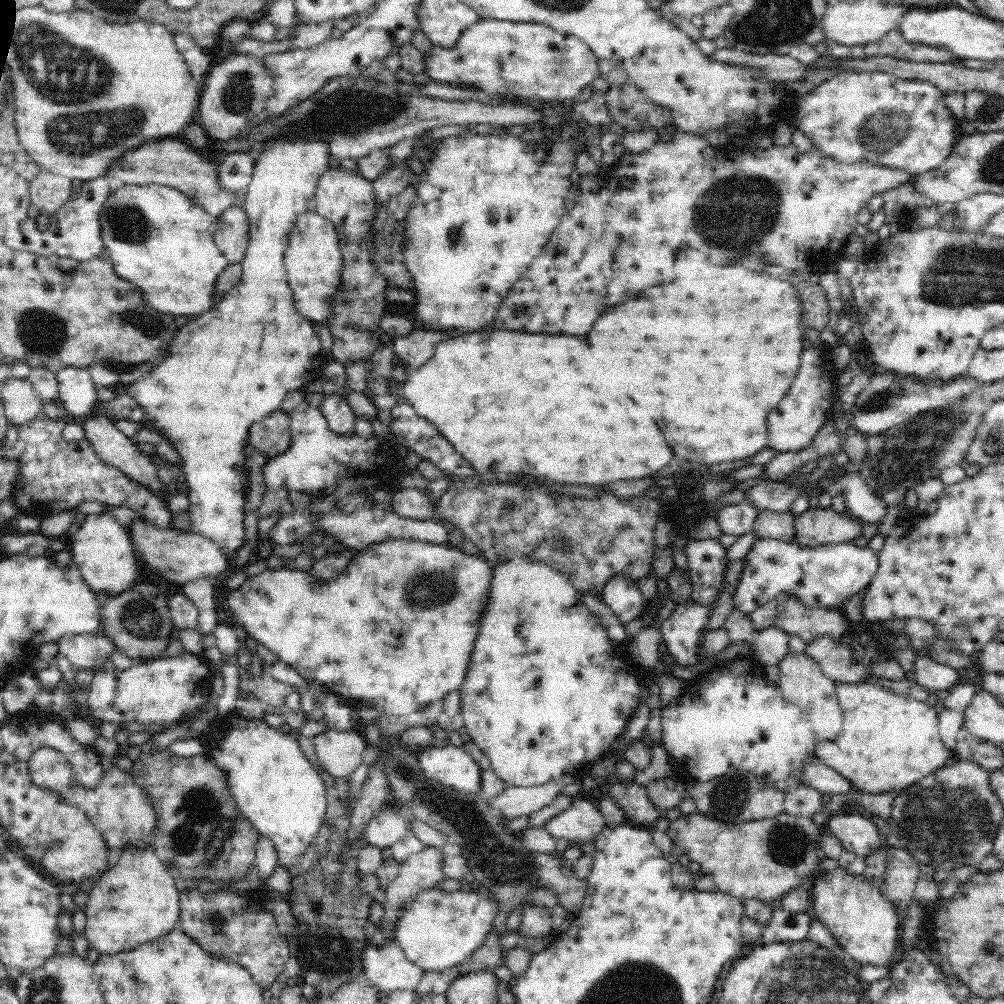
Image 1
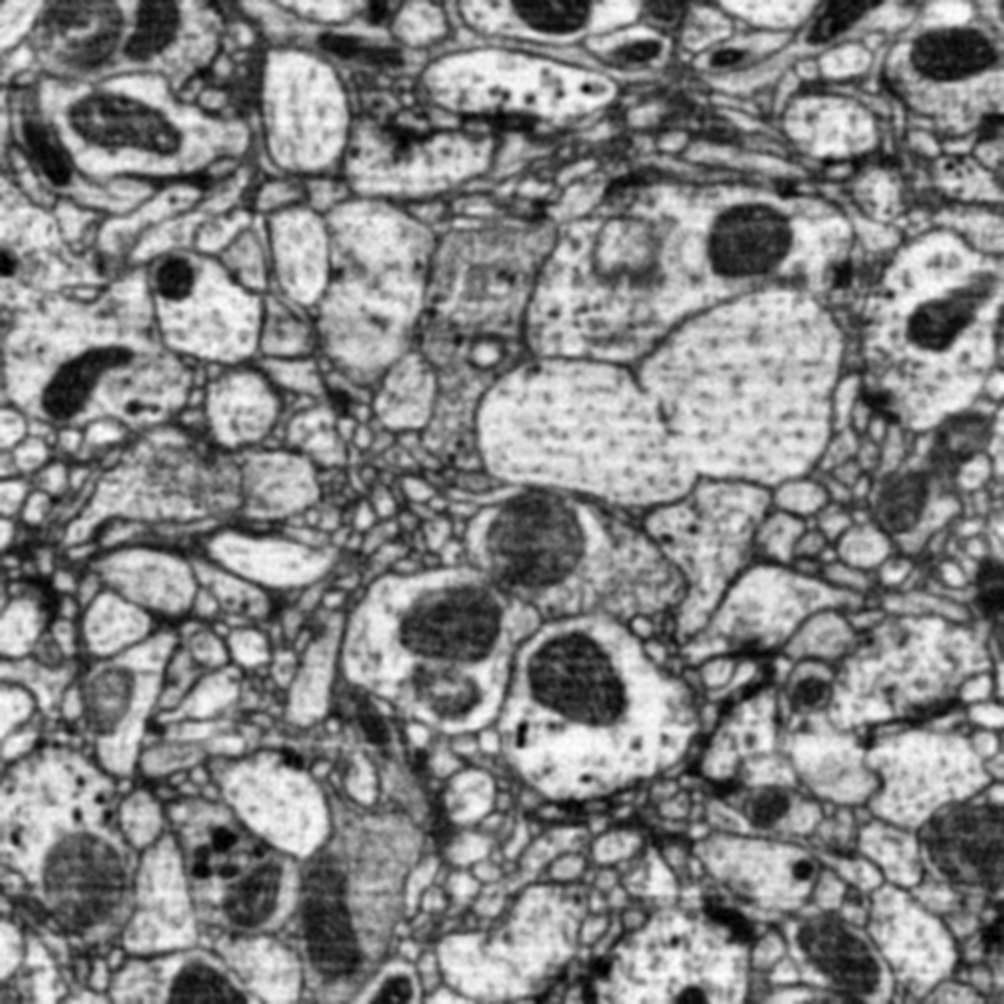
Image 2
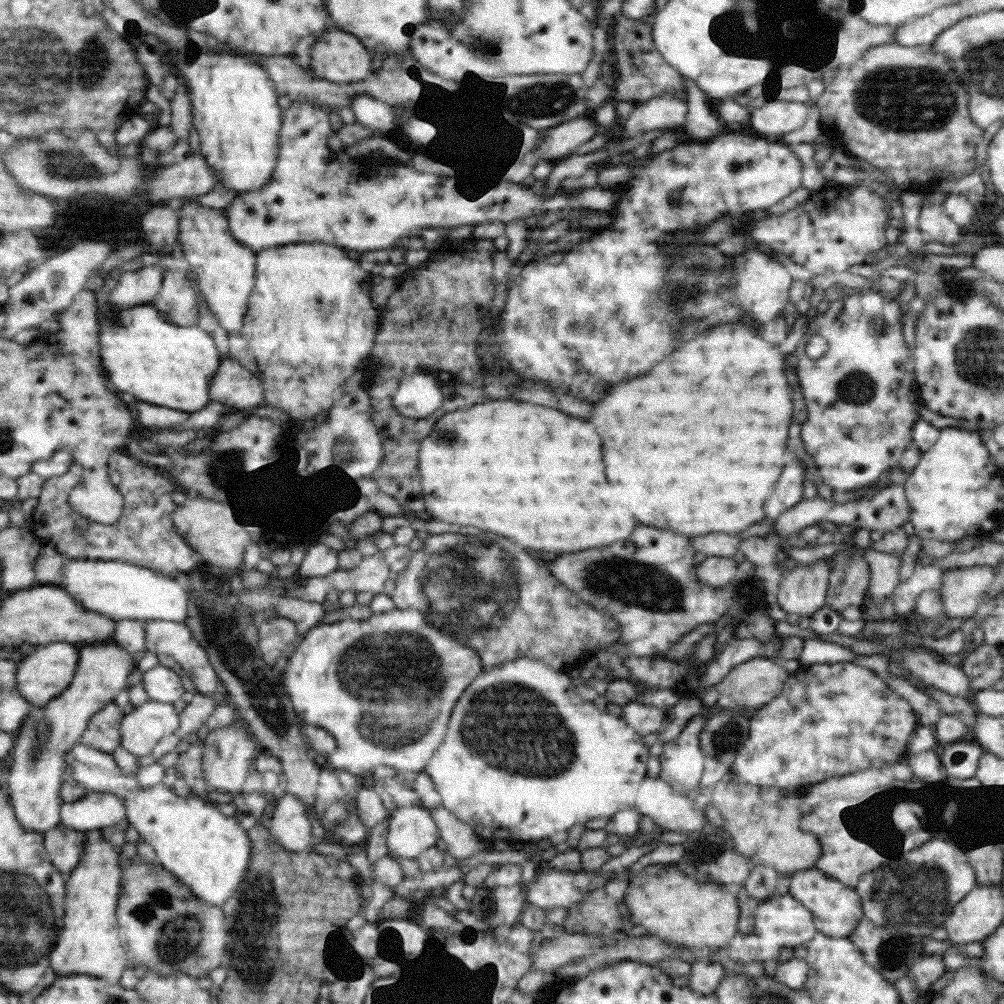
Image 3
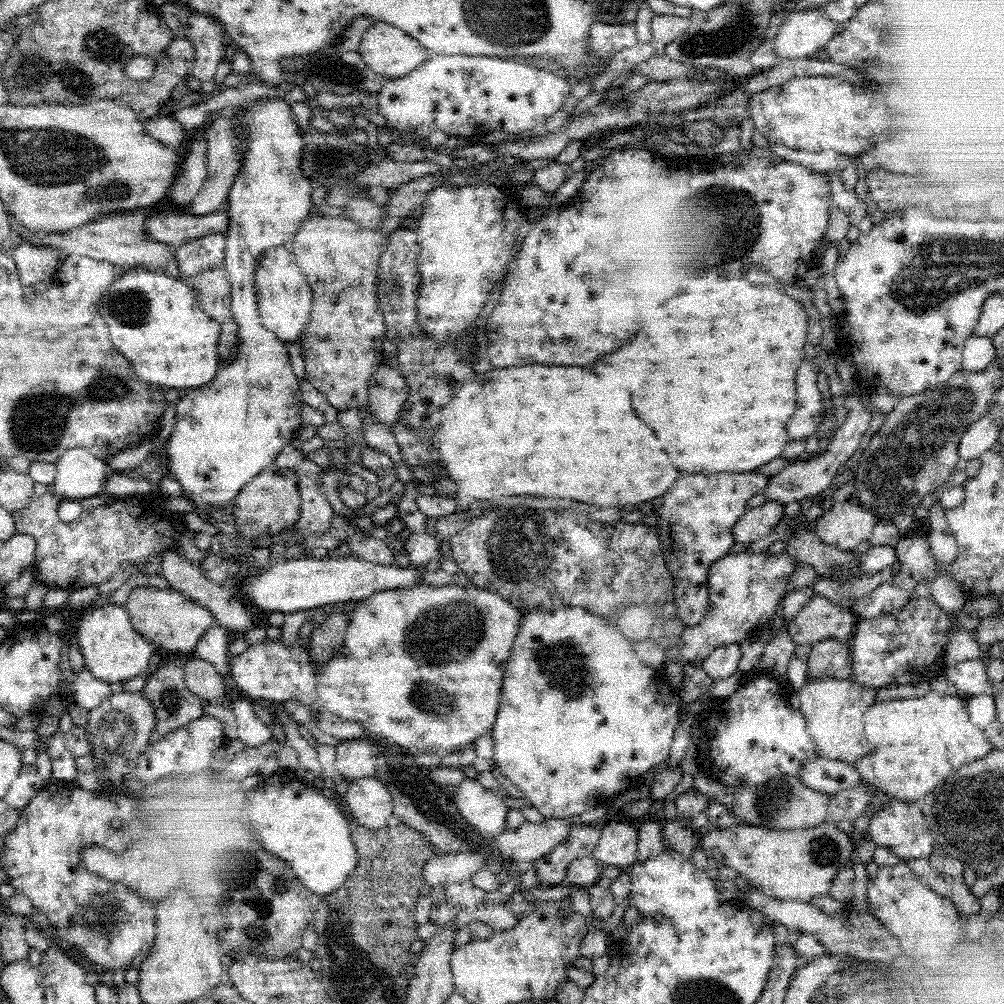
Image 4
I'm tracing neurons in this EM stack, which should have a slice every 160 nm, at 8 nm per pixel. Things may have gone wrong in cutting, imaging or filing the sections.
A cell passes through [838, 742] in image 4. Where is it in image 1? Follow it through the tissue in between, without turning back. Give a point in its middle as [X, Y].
[804, 684]

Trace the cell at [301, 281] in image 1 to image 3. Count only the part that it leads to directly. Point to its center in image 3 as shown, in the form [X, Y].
[225, 271]

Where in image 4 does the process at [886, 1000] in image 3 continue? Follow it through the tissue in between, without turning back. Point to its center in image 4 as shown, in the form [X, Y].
[928, 926]

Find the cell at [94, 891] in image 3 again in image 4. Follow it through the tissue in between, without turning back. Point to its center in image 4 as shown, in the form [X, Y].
[185, 962]

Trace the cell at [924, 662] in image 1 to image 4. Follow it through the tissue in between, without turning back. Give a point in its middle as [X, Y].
[971, 677]

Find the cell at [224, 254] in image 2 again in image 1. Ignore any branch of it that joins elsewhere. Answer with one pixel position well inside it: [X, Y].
[233, 229]

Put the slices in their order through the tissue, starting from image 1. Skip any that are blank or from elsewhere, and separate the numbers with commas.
1, 4, 2, 3

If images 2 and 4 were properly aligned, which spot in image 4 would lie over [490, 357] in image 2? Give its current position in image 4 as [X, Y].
[465, 364]

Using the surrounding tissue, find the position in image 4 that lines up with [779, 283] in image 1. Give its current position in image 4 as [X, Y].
[764, 295]

